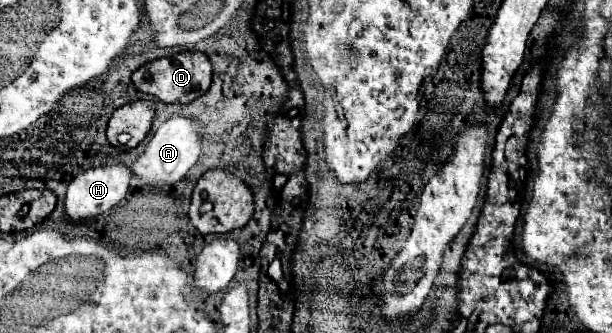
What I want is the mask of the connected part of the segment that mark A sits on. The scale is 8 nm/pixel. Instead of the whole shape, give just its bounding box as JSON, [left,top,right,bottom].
[132,115,200,189]

